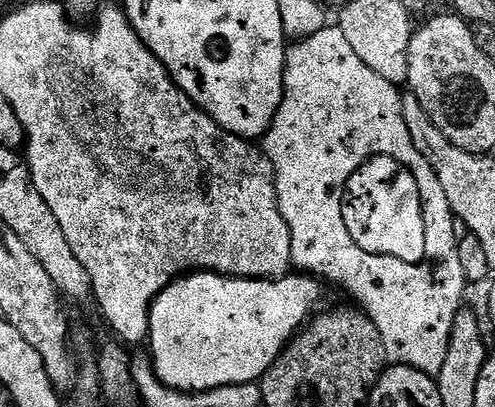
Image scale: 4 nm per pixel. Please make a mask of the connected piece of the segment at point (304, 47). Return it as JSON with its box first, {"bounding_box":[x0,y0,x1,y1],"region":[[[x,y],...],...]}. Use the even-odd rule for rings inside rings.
{"bounding_box":[263,27,467,379],"region":[[[326,27],[309,38],[294,40],[286,48],[285,94],[273,120],[273,126],[269,128],[269,132],[263,138],[263,152],[273,164],[273,178],[277,181],[279,209],[283,211],[283,219],[287,219],[287,227],[291,231],[293,265],[301,268],[298,270],[302,274],[312,275],[325,283],[334,281],[335,284],[342,285],[347,289],[357,299],[356,304],[375,323],[375,327],[379,327],[386,358],[392,364],[415,367],[415,371],[423,371],[435,379],[443,371],[443,359],[447,359],[449,336],[457,314],[463,309],[461,300],[465,297],[467,280],[463,266],[459,263],[459,251],[457,250],[459,231],[455,224],[453,208],[447,203],[445,188],[443,183],[439,183],[437,172],[431,167],[429,160],[415,147],[411,131],[407,129],[407,123],[403,117],[402,96],[402,90],[398,86],[383,79],[383,75],[375,75],[375,71],[371,71],[371,67],[367,67],[367,63],[363,63],[363,59],[359,59],[359,55],[355,55],[351,43],[347,43],[340,27],[333,27],[333,29]],[[357,169],[361,169],[361,181],[349,181],[356,175]],[[407,233],[413,239],[421,239],[418,255],[415,257],[392,257],[393,234],[403,237]]]}

